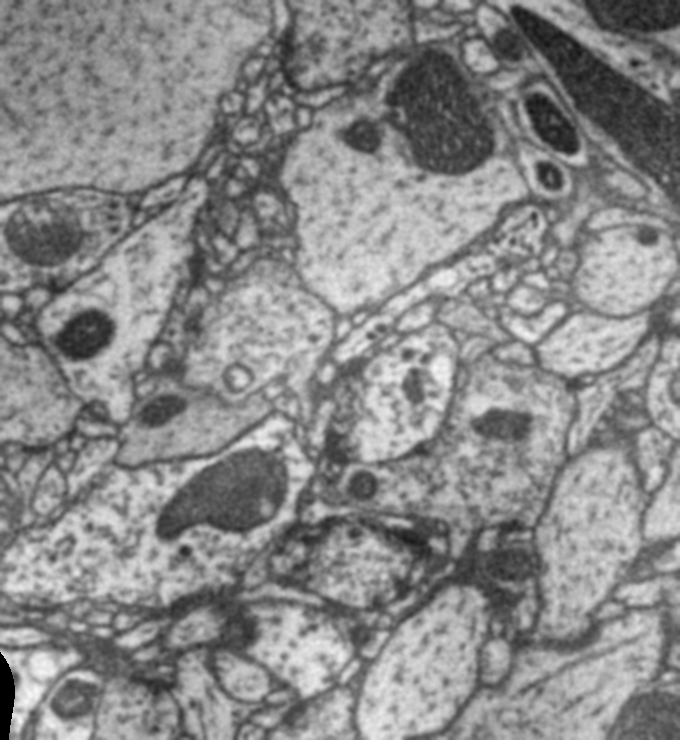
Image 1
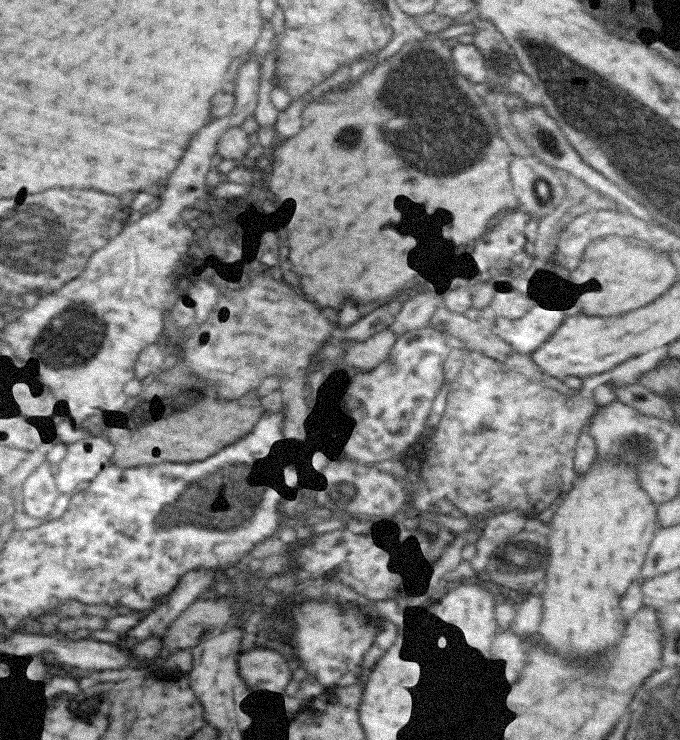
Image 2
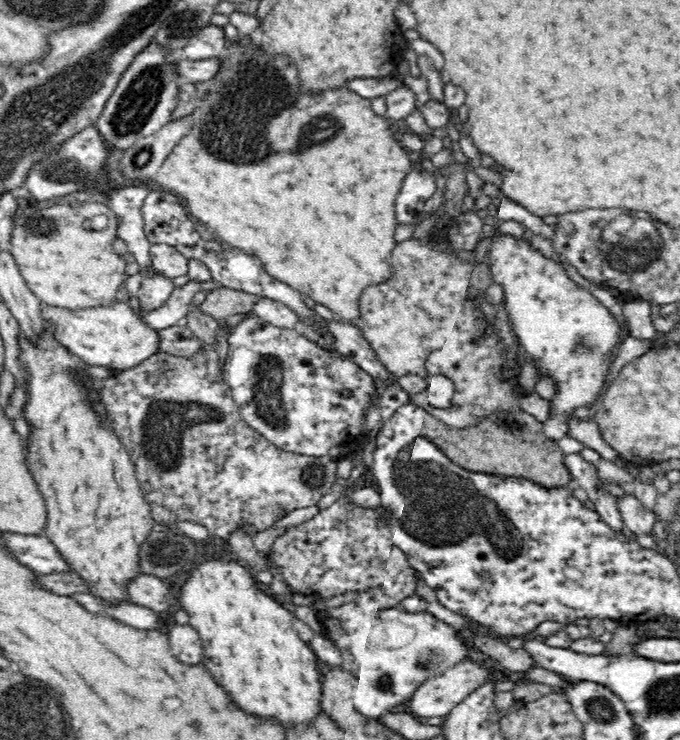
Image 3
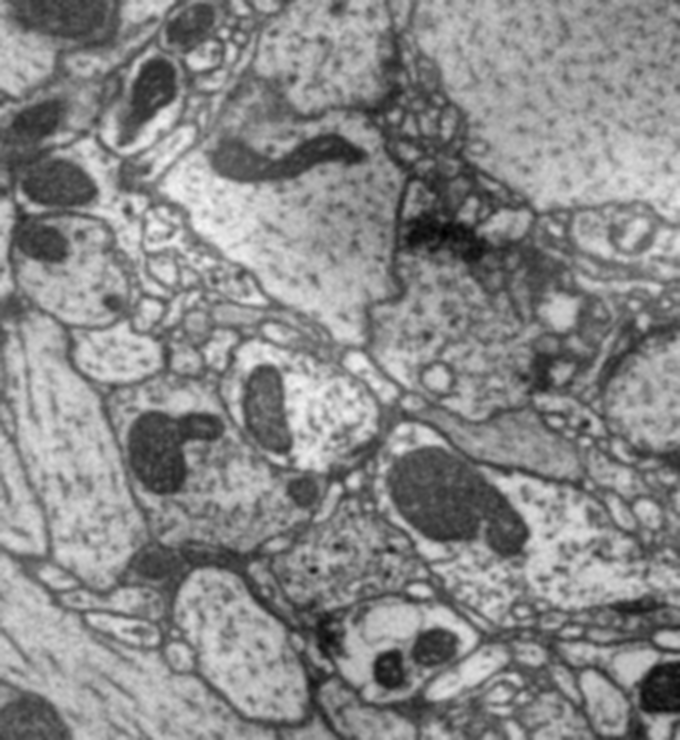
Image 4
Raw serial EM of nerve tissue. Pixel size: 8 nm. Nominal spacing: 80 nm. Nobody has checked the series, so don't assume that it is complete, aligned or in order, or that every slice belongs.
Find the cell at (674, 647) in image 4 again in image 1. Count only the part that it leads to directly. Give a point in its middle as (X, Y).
(23, 636)

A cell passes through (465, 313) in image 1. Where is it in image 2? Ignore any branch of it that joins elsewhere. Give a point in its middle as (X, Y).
(444, 321)

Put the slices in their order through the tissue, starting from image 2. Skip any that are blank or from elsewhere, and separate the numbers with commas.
2, 1, 3, 4

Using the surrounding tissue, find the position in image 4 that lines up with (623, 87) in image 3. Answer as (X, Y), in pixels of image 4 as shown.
(627, 74)

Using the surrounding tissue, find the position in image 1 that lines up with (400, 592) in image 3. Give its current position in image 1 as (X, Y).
(275, 579)

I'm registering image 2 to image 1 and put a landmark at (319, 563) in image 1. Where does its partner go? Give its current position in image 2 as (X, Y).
(306, 570)

